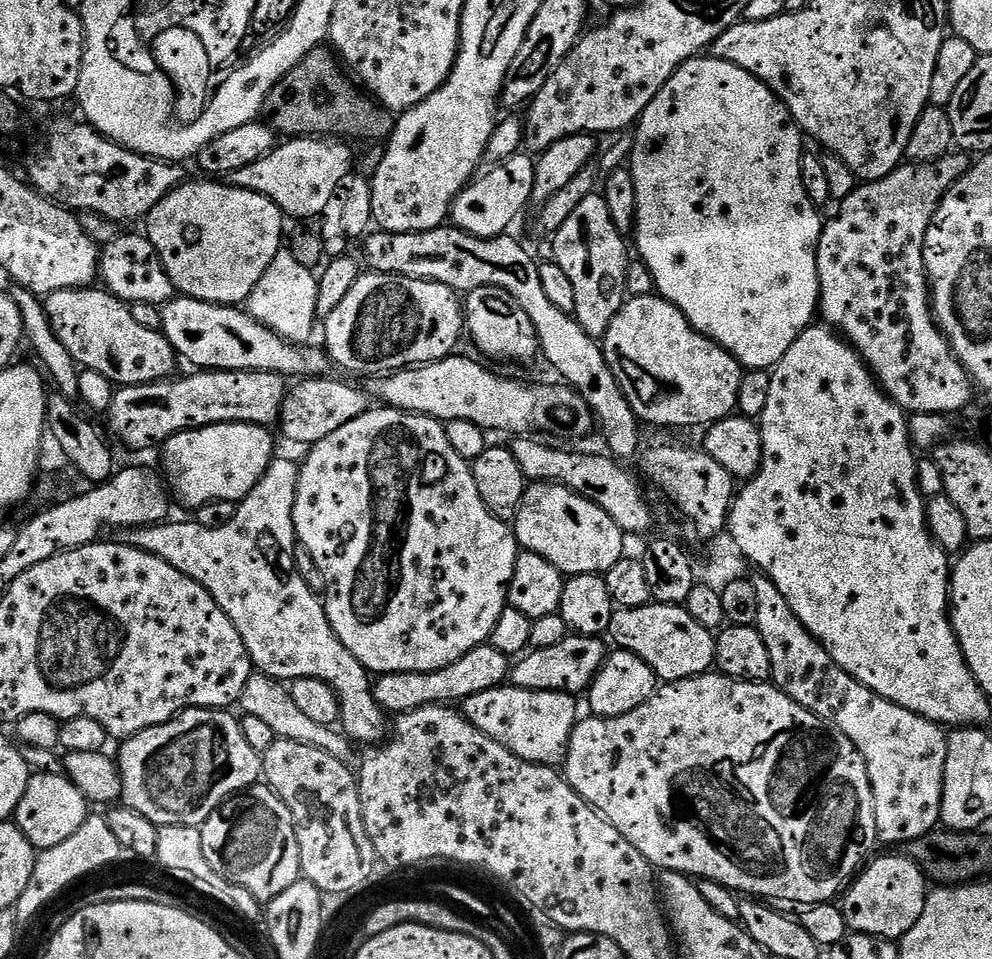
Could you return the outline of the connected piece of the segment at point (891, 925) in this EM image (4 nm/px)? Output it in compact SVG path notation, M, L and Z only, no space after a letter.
M904 854L880 856L870 864L851 881L852 889L850 884L843 893L844 921L853 933L861 936L878 936L882 940L899 941L922 916L924 903L928 901L929 881L924 871Z

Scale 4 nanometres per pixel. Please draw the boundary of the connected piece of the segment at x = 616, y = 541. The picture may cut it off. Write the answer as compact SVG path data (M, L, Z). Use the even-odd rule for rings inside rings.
M529 483L525 487L520 509L516 511L514 529L519 547L523 551L546 558L546 562L550 562L558 571L563 572L565 577L606 573L610 566L614 566L625 555L626 534L616 525L614 518L610 518L610 514L606 514L606 510L602 510L594 502L571 492L569 488L563 488L560 484Z

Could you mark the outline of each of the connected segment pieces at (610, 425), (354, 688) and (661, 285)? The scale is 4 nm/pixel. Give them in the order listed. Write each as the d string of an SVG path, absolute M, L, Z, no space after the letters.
M441 226L425 232L382 232L376 230L363 241L363 244L364 256L368 259L367 267L373 272L385 272L391 276L409 276L415 280L438 282L442 286L452 289L457 294L467 294L482 286L494 286L495 288L506 290L514 298L514 302L518 302L518 306L522 310L526 310L530 322L534 322L539 351L542 353L542 356L544 352L549 366L564 379L561 381L567 387L577 392L580 399L588 404L588 409L592 412L593 421L598 425L598 432L600 428L605 442L608 443L609 449L607 448L607 451L613 457L619 458L624 462L628 462L628 459L636 451L638 451L637 453L641 451L641 421L636 419L634 410L626 402L626 398L620 389L618 378L614 378L614 374L606 362L603 347L598 343L597 337L586 334L586 330L582 330L582 326L576 321L575 315L569 314L567 311L564 313L548 297L548 288L544 285L543 278L540 277L540 268L536 265L535 258L512 237L512 234L483 240L455 226Z
M273 459L266 474L262 474L258 486L250 490L245 500L236 504L234 518L226 522L226 526L218 526L218 530L206 530L206 526L201 524L187 524L184 520L173 519L163 524L148 524L145 528L125 528L119 533L118 540L146 554L154 554L162 558L162 562L170 562L174 570L201 584L210 598L218 602L226 618L234 622L234 630L242 634L242 642L246 642L246 650L253 665L263 675L281 682L314 678L329 684L336 691L336 701L340 703L338 724L344 735L353 745L375 746L385 739L390 724L384 721L387 720L386 714L372 693L370 673L362 666L362 662L358 662L358 658L354 658L354 654L350 654L350 650L346 650L346 646L342 646L338 634L334 634L323 599L304 581L296 560L298 541L294 530L294 498L299 477L297 461Z
M697 58L688 60L658 90L654 102L646 106L634 128L635 140L630 157L630 171L636 191L636 248L639 259L650 266L650 274L656 283L656 292L665 300L678 306L682 314L704 336L709 336L715 344L721 344L740 364L741 369L771 369L794 346L794 342L813 323L820 303L820 283L818 282L818 262L816 247L820 241L821 209L806 194L802 186L800 158L802 133L792 121L788 107L776 97L758 77L734 66L725 60Z

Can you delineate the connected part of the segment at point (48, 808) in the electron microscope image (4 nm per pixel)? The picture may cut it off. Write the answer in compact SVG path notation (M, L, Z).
M59 771L37 772L28 777L26 794L22 794L22 802L18 802L14 823L33 848L43 850L58 846L70 838L86 822L89 813L87 798L67 776Z

